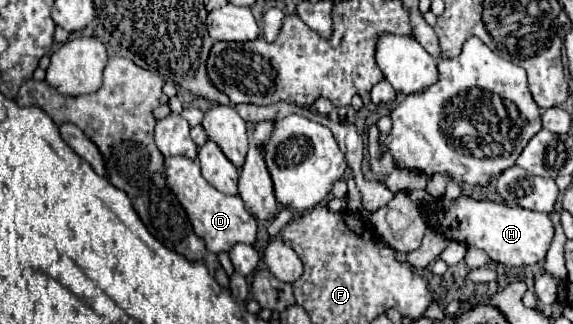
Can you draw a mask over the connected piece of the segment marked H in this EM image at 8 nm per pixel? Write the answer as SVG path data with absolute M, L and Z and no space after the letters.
M458 196L458 200L438 198L432 204L424 204L420 210L428 226L436 228L446 240L456 240L466 248L480 248L494 264L500 264L506 270L534 266L544 260L554 236L554 226L548 214L492 200L476 200L472 196Z

